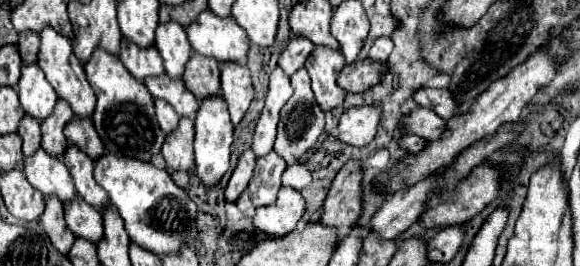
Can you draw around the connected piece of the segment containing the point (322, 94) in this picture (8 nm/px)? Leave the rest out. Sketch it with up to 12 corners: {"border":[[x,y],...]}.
{"border":[[314,47],[306,59],[312,91],[322,111],[342,105],[336,75],[342,51]]}

